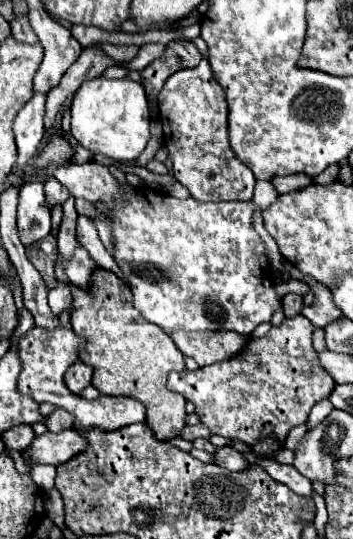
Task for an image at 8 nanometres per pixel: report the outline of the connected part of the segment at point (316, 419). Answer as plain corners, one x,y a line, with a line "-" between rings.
321,400
321,402
317,402
315,406
313,406
313,410
311,410
311,414
309,414
309,420
307,420
307,428
311,430
313,426
319,426
327,416
329,416
329,412
333,410
333,406
331,406
331,402
329,400

